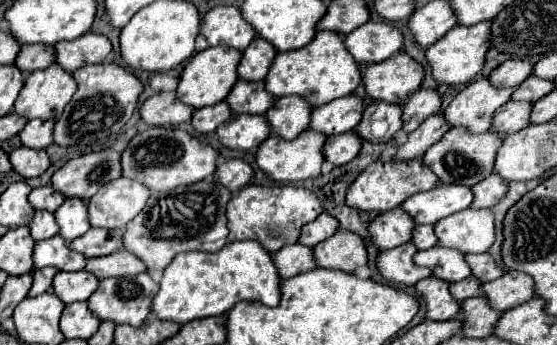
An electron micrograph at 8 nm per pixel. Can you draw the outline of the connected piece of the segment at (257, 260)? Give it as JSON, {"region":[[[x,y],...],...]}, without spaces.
{"region":[[[234,241],[224,245],[218,253],[186,251],[174,257],[164,269],[152,311],[158,319],[184,325],[194,319],[222,315],[238,301],[260,301],[268,307],[276,307],[280,303],[280,281],[272,255],[258,241]]]}

